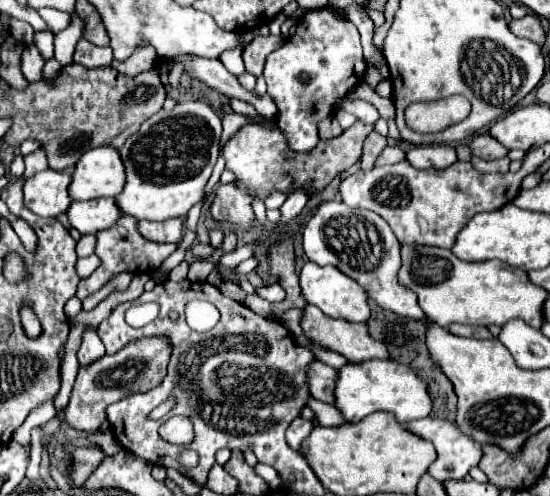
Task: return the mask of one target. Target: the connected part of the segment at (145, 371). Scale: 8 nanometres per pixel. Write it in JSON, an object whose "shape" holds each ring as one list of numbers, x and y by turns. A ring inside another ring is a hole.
{"shape":[[150,336,150,338,130,342,126,348,122,348,114,356,102,356,100,360,92,362,88,368,80,368,66,414,64,414,66,422,76,430,96,432,102,426,102,422,106,422,108,404,118,402,140,390,144,392,152,390,164,380,170,354,172,354,172,346,170,346,170,340,166,340,166,336]]}

